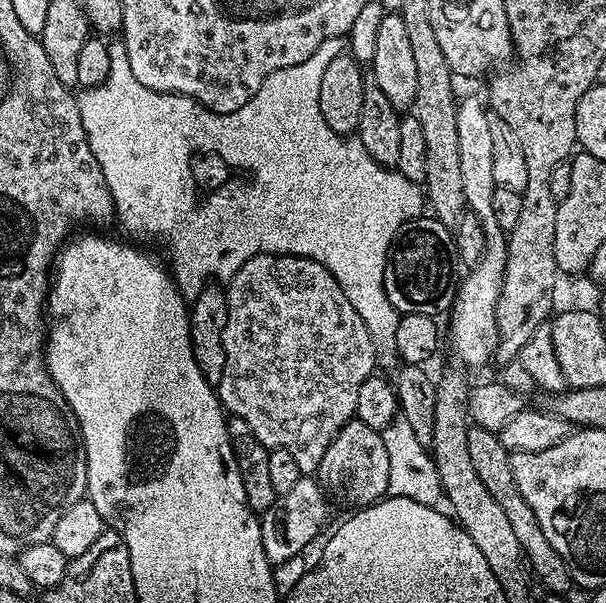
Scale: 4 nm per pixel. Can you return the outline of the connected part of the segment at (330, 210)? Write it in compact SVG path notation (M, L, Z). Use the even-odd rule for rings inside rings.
M342 38L324 40L324 44L320 44L320 48L316 48L316 52L312 52L308 60L272 72L266 77L264 84L260 84L252 100L244 104L244 108L227 114L217 114L215 110L209 110L208 107L201 106L196 99L183 94L165 94L159 90L144 88L144 84L136 80L132 72L132 64L128 64L126 45L120 40L114 40L109 43L109 47L106 79L99 86L85 87L81 91L82 94L77 95L80 120L84 120L84 132L88 136L92 156L96 156L96 164L100 164L104 172L108 192L112 192L117 221L122 221L123 228L130 234L159 234L162 237L162 242L166 245L167 252L170 253L168 269L174 275L174 282L183 298L192 300L200 296L200 292L211 280L233 278L248 259L258 254L295 254L301 258L316 260L326 266L328 272L332 272L332 276L338 279L340 288L344 288L348 300L352 303L352 308L360 312L366 326L369 322L390 322L390 310L394 305L386 301L386 289L384 288L386 258L390 254L390 245L398 229L423 213L424 190L419 183L408 180L403 174L372 160L372 156L368 156L368 151L364 148L364 144L360 144L357 136L337 134L332 132L332 128L328 128L328 124L324 124L324 116L320 116L320 104L318 103L320 80L324 77L328 64L332 64L332 60L336 60L336 56L344 52Z

